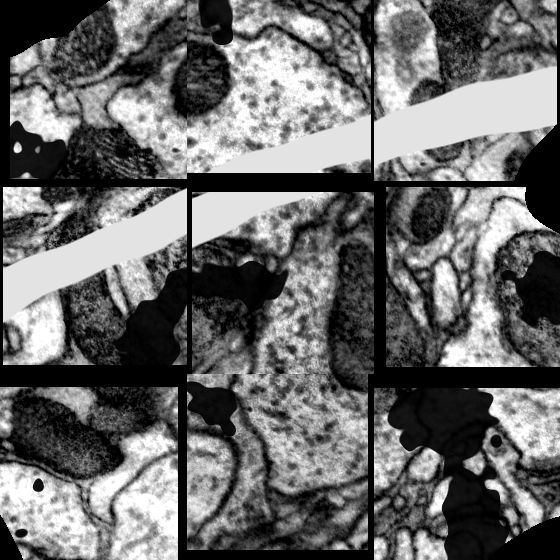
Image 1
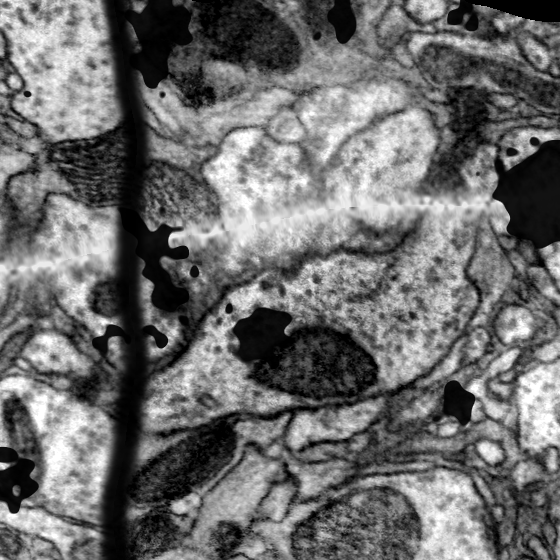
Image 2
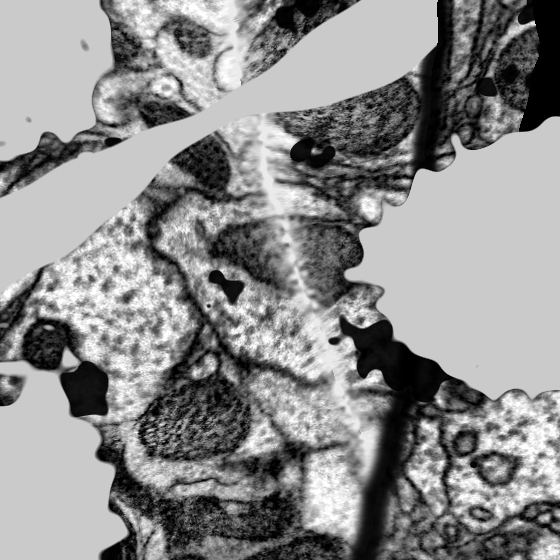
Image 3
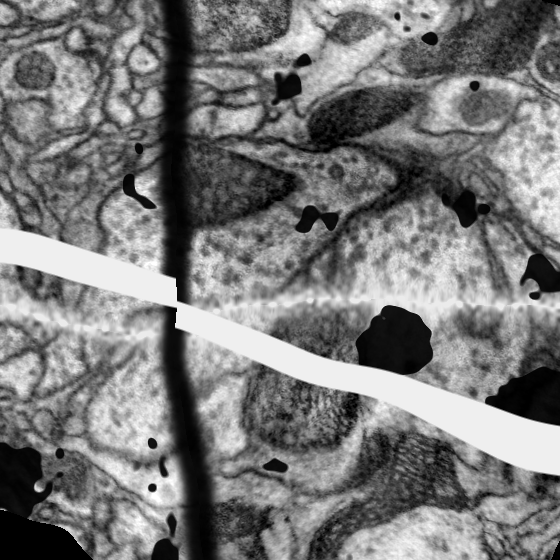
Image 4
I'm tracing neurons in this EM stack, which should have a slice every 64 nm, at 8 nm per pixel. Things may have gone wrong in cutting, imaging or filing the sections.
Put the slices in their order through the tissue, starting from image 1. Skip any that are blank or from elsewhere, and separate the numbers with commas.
1, 3, 4, 2

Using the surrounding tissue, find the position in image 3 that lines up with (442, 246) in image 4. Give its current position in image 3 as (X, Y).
(83, 285)

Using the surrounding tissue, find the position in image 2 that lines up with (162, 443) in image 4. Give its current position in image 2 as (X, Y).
(367, 124)

